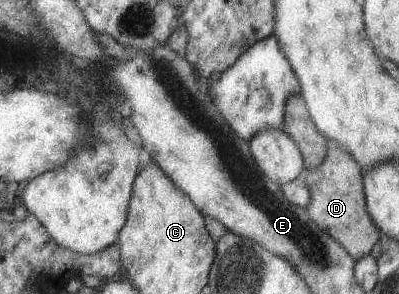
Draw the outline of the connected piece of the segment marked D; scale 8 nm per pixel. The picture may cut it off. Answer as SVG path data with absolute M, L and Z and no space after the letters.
M327 139L326 156L314 170L304 167L301 177L310 192L310 202L306 206L308 218L332 236L354 260L370 255L372 247L381 237L372 219L367 216L361 168L347 150L340 148L336 142Z

